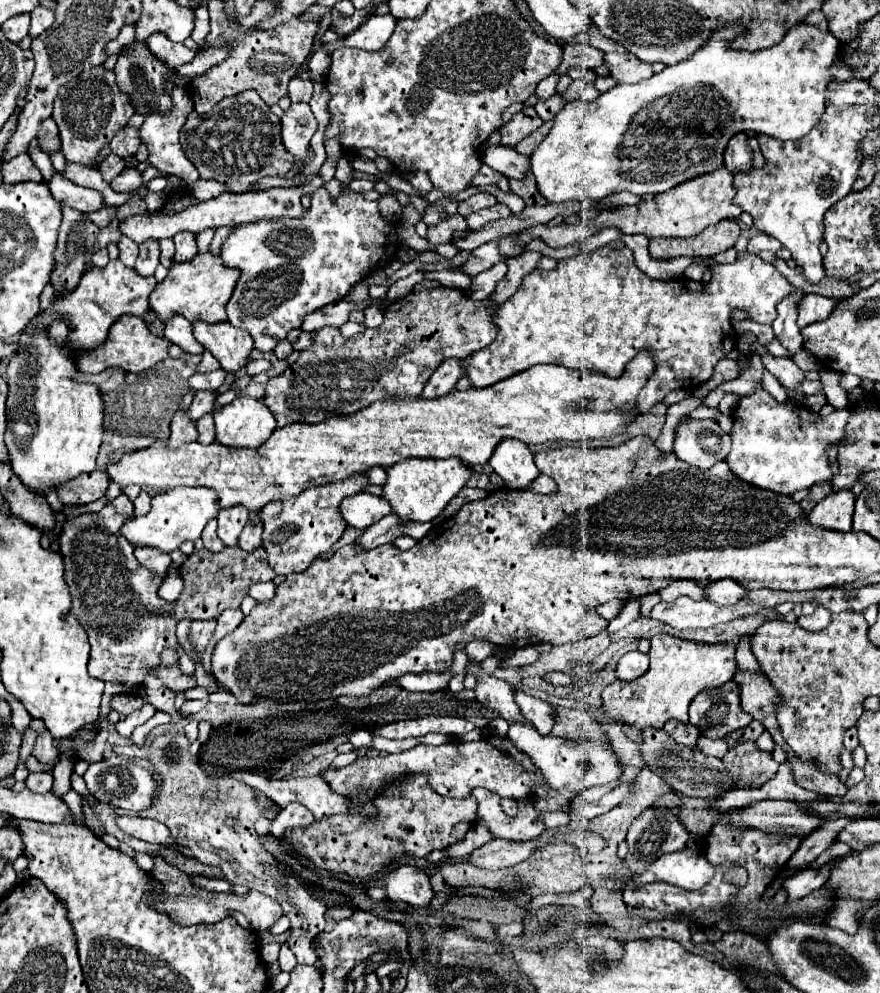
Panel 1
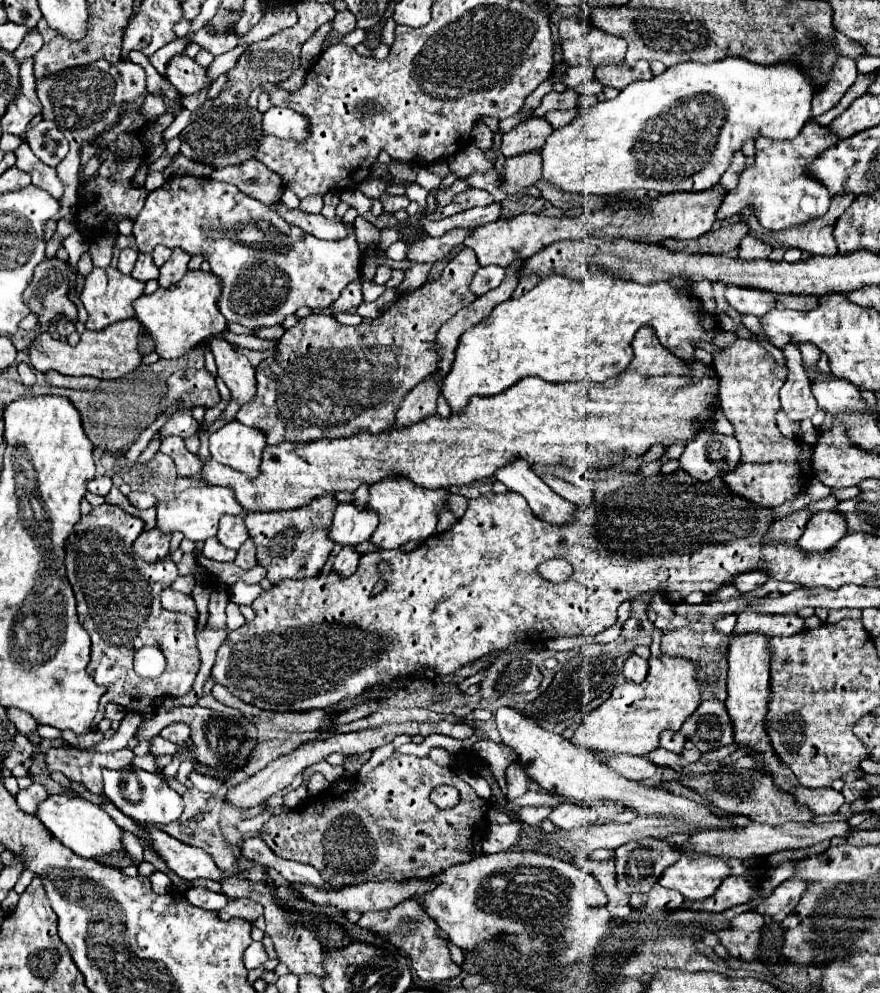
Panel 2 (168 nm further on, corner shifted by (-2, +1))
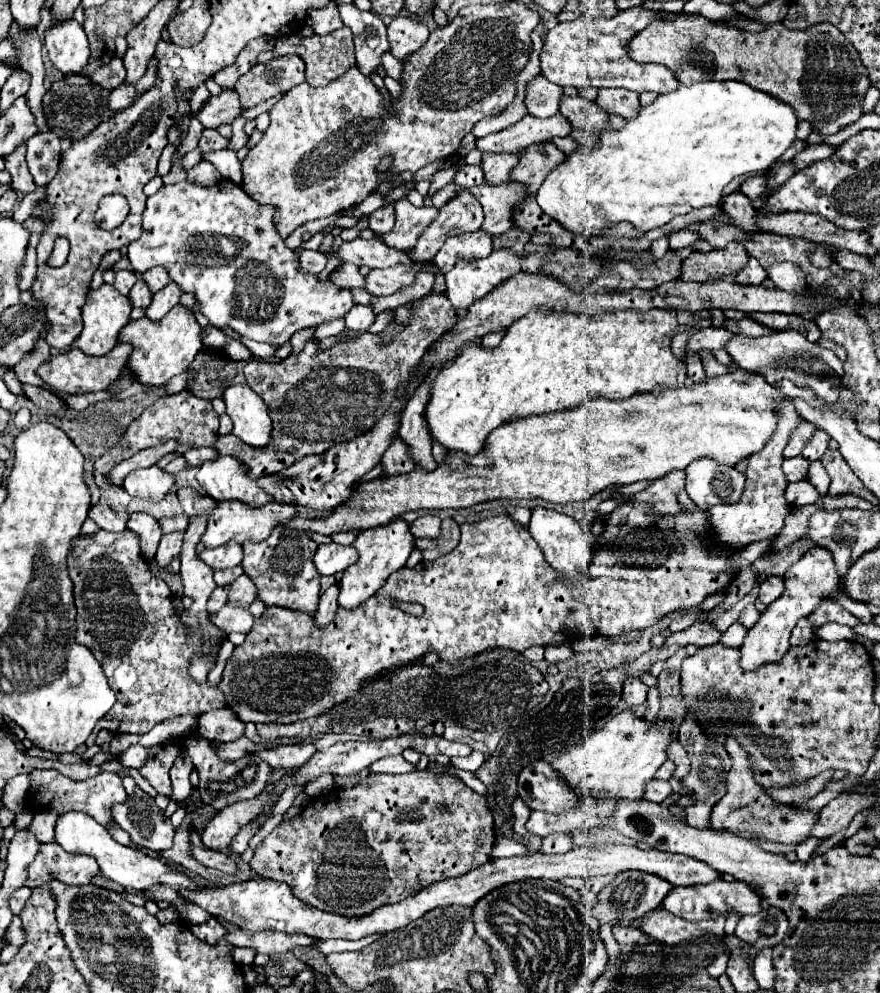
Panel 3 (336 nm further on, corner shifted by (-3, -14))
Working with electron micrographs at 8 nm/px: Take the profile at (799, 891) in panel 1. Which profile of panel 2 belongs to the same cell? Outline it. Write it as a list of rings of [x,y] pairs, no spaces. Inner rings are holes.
[[[796,877],[786,879],[784,883],[780,883],[772,891],[770,897],[766,897],[756,907],[756,911],[764,913],[764,915],[770,915],[774,921],[782,921],[798,905],[806,887],[808,887],[808,881],[802,881],[802,879],[796,879]]]

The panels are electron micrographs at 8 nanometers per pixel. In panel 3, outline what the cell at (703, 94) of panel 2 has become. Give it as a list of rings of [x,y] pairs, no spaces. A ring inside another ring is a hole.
[[[697,82],[697,84],[691,84],[691,86],[679,86],[675,92],[671,94],[663,94],[663,96],[657,96],[657,100],[647,106],[647,108],[639,108],[639,114],[637,118],[633,120],[625,120],[625,126],[621,130],[613,130],[613,132],[603,132],[601,134],[601,144],[597,150],[589,152],[585,148],[577,148],[571,156],[567,156],[565,162],[561,162],[547,178],[545,182],[541,184],[535,200],[539,204],[539,208],[543,208],[545,214],[549,214],[553,220],[557,220],[565,230],[585,238],[585,240],[591,240],[591,236],[599,236],[603,234],[603,228],[611,228],[619,222],[629,222],[633,224],[633,228],[637,228],[639,232],[647,232],[647,230],[653,230],[653,228],[659,228],[659,226],[665,226],[669,220],[673,220],[673,216],[677,214],[689,214],[691,210],[697,210],[697,208],[703,208],[703,206],[713,206],[717,202],[721,202],[723,198],[723,188],[739,174],[745,174],[745,172],[757,172],[757,170],[767,170],[771,168],[777,158],[793,144],[795,140],[795,130],[797,130],[797,118],[795,118],[795,112],[791,106],[779,102],[777,98],[765,94],[765,92],[759,92],[759,90],[753,90],[751,86],[743,84],[743,82]]]

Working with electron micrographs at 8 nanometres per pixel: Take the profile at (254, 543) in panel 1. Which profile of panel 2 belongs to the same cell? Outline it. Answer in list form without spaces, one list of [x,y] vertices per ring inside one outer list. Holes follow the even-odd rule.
[[[244,541],[244,545],[238,549],[238,555],[234,559],[234,563],[242,569],[252,569],[256,565],[256,549],[254,549],[254,541]]]

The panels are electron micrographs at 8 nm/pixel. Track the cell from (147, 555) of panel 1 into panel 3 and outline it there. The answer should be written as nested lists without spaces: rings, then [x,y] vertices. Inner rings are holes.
[[[171,532],[171,534],[161,536],[161,542],[155,554],[157,566],[161,568],[169,566],[169,562],[181,554],[181,546],[183,546],[183,532]]]

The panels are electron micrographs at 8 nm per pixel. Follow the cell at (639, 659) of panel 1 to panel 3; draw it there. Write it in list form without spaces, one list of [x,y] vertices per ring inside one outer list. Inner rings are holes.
[[[627,678],[623,684],[623,700],[629,706],[641,706],[647,700],[647,686],[639,678]]]

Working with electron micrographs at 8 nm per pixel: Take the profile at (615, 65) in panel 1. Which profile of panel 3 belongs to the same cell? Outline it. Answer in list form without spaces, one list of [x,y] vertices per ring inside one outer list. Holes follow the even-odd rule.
[[[601,88],[597,104],[607,114],[615,114],[621,118],[631,118],[635,116],[635,112],[639,112],[639,96],[631,90],[621,88]]]

